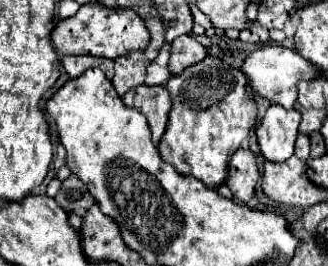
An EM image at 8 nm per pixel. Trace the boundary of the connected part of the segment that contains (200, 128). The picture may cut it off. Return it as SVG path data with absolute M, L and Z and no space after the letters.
M191 35L177 37L171 43L169 71L171 71L171 75L179 75L179 73L181 75L171 77L167 81L167 89L169 89L171 99L173 99L173 109L169 113L169 123L167 123L165 135L159 143L159 153L161 153L163 161L167 161L175 167L177 173L191 175L195 179L201 179L209 189L217 189L227 179L227 169L229 169L231 155L241 147L241 143L247 139L249 131L255 127L257 105L251 99L251 95L247 93L247 87L245 87L247 79L239 69L227 65L225 61L221 61L217 57L211 57L211 55L207 59L205 57L207 57L207 49L197 39L193 39Z

